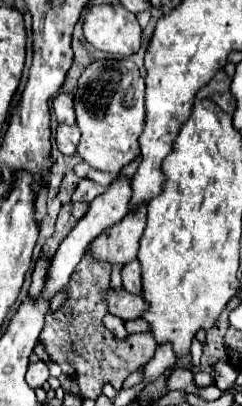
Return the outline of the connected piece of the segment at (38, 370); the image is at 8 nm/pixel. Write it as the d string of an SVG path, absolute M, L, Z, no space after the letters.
M39 360L39 362L31 362L31 364L29 364L25 380L27 380L27 384L29 384L31 388L41 386L43 382L47 382L47 378L49 378L49 368L47 368L45 362Z

